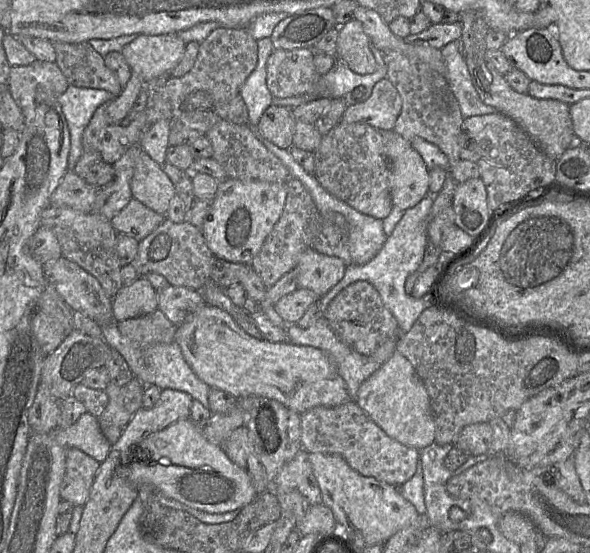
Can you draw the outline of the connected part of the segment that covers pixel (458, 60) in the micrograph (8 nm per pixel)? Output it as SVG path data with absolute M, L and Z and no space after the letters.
M452 41L441 49L445 61L445 78L450 89L455 95L463 119L486 114L497 113L498 111L483 103L476 91L467 63L463 55L458 51L456 41Z

